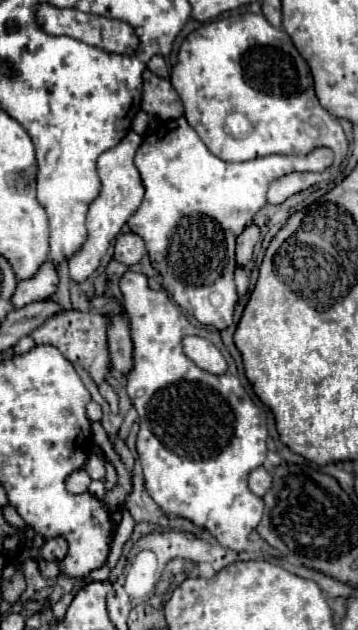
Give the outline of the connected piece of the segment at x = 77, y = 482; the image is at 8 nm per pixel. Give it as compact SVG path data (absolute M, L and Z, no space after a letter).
M74 471L70 477L68 477L68 481L66 481L66 485L68 485L68 491L70 493L84 493L86 489L88 489L88 485L90 485L90 475L86 473L86 471Z

